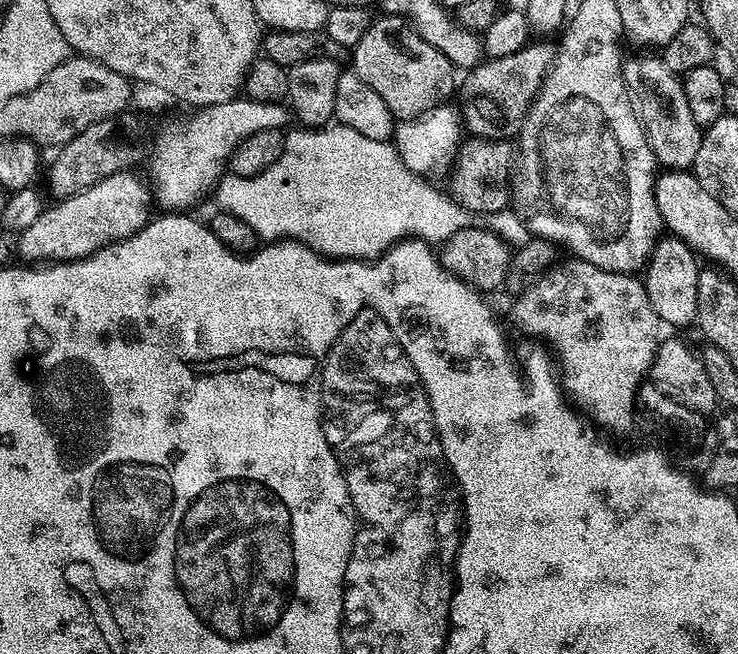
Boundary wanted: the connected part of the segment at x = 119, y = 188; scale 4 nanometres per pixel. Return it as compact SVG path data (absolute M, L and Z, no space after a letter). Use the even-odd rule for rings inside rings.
M131 171L115 172L94 186L57 199L53 208L45 207L30 226L19 229L17 236L20 237L14 240L15 255L32 266L44 266L49 262L66 264L69 260L85 260L99 248L141 232L150 219L150 192L146 184L144 189L143 182L132 175Z

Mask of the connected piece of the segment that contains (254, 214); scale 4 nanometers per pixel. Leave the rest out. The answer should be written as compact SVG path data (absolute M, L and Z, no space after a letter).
M339 122L300 131L304 132L285 135L281 157L268 169L256 177L225 174L214 189L219 211L242 218L242 222L247 222L260 235L261 241L296 240L325 258L368 262L383 256L405 238L443 242L459 228L473 223L473 213L441 189L440 193L432 185L435 183L407 168L395 143L366 138L366 134L358 134L358 130L350 130L350 126Z

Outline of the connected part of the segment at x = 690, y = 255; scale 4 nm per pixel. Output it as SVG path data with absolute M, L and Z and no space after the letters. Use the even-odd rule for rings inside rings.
M668 234L656 241L656 249L652 251L652 256L647 262L642 283L650 298L650 306L654 306L656 317L665 325L673 324L676 328L684 328L687 324L695 325L696 311L698 310L698 278L702 271L701 265L698 266L696 263L698 263L696 253L693 252L689 244L682 242L676 236Z

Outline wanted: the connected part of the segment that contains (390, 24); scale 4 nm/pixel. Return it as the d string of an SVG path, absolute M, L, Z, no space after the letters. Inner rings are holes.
M382 16L373 21L365 37L352 50L352 56L354 56L352 60L353 72L382 96L392 115L397 119L403 120L419 116L433 107L445 103L448 100L446 98L451 93L452 95L455 93L454 75L456 75L456 70L449 59L436 47L422 39L415 29L408 27L403 17Z

